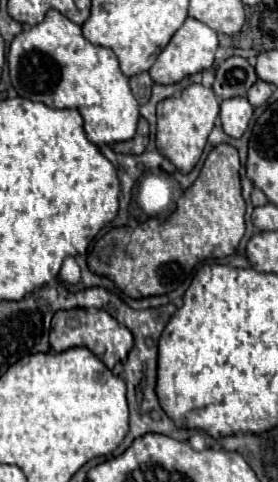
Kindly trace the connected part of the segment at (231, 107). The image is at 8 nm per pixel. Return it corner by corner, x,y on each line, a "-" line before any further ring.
231,97
229,101
221,101
221,125
223,131
231,137
241,137
249,125
253,115
253,107
249,105
247,97

